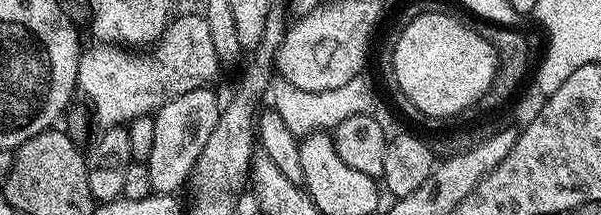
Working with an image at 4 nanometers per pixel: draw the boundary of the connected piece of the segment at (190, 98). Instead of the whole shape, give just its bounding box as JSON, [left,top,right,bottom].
[147,86,223,194]

